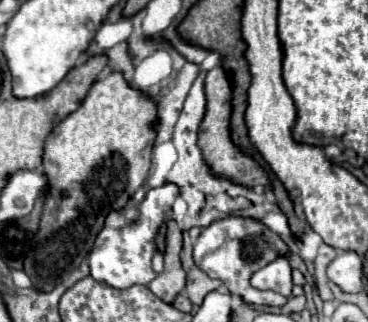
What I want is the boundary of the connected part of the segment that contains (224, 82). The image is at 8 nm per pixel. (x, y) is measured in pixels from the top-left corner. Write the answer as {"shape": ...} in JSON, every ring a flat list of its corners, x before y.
{"shape":[[216,66,208,72,206,76,206,114,198,132,198,146,202,146,202,154,206,154,206,162,210,162,210,170,214,170,214,174,222,174,226,178,230,178,232,182,238,182,242,186,254,188,254,186,266,186,268,184,268,174,266,170,250,156,246,156,230,138,230,118,232,118,232,86,230,80,224,72,222,66]]}

